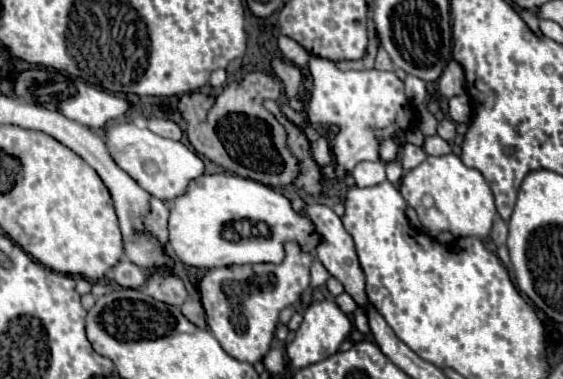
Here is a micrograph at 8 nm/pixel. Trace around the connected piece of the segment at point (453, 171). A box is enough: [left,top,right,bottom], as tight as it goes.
[400,154,496,238]

